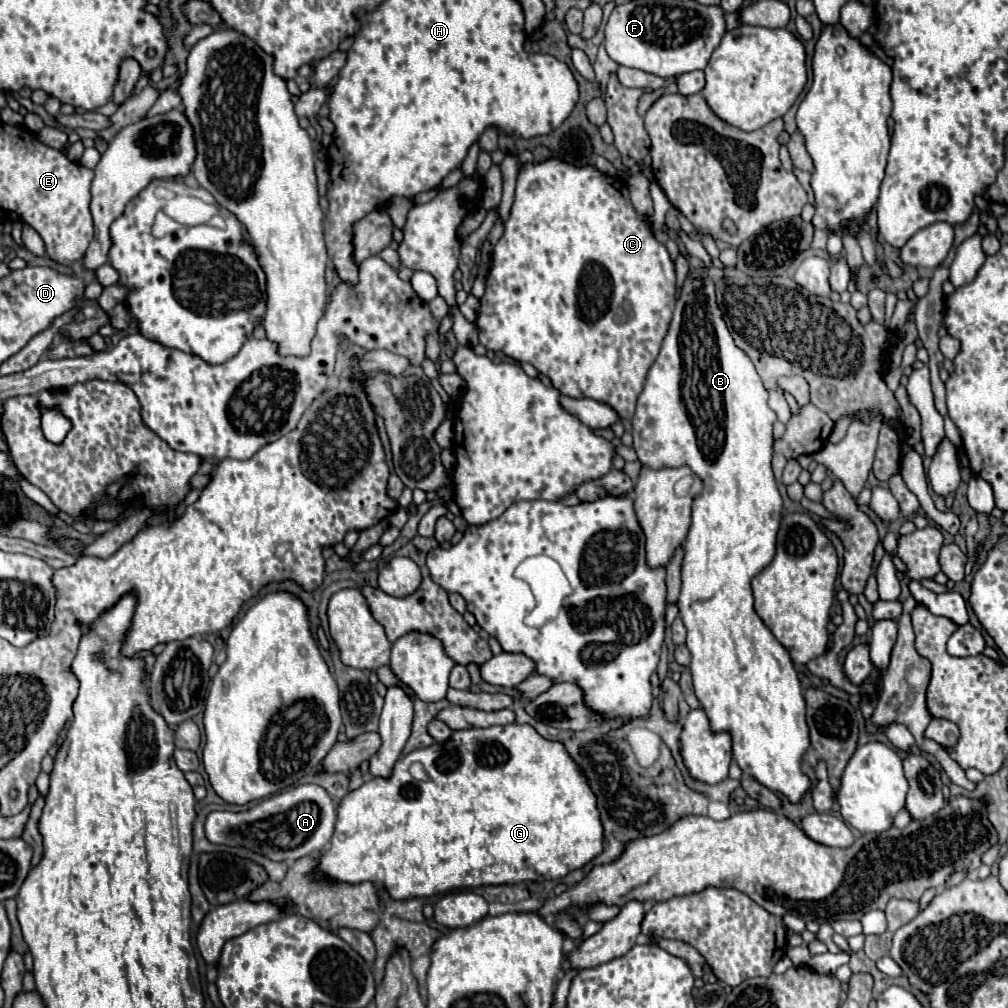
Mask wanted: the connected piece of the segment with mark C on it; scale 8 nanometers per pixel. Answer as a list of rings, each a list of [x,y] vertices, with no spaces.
[[[549,159],[545,163],[527,163],[517,177],[517,189],[515,189],[515,201],[509,213],[509,219],[505,223],[505,233],[497,241],[491,257],[491,271],[487,275],[487,289],[481,297],[481,311],[475,321],[479,329],[479,341],[491,349],[501,351],[507,357],[513,357],[517,361],[531,363],[539,373],[547,375],[551,383],[567,397],[571,399],[595,399],[601,403],[611,405],[621,419],[631,419],[635,413],[637,397],[643,389],[645,375],[655,361],[655,355],[659,353],[663,335],[667,333],[669,321],[671,321],[671,307],[675,305],[675,267],[673,261],[661,245],[647,219],[635,211],[629,199],[627,183],[619,177],[611,177],[601,173],[595,167],[573,167],[559,159]]]

